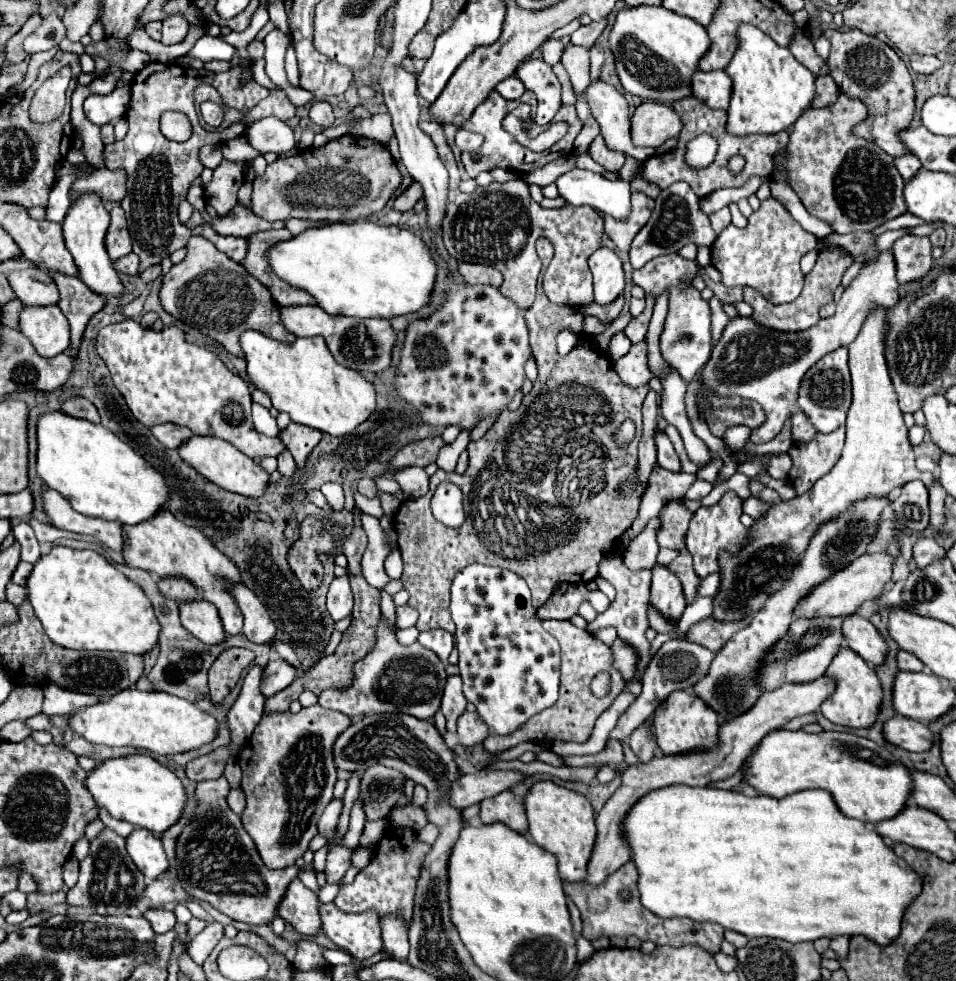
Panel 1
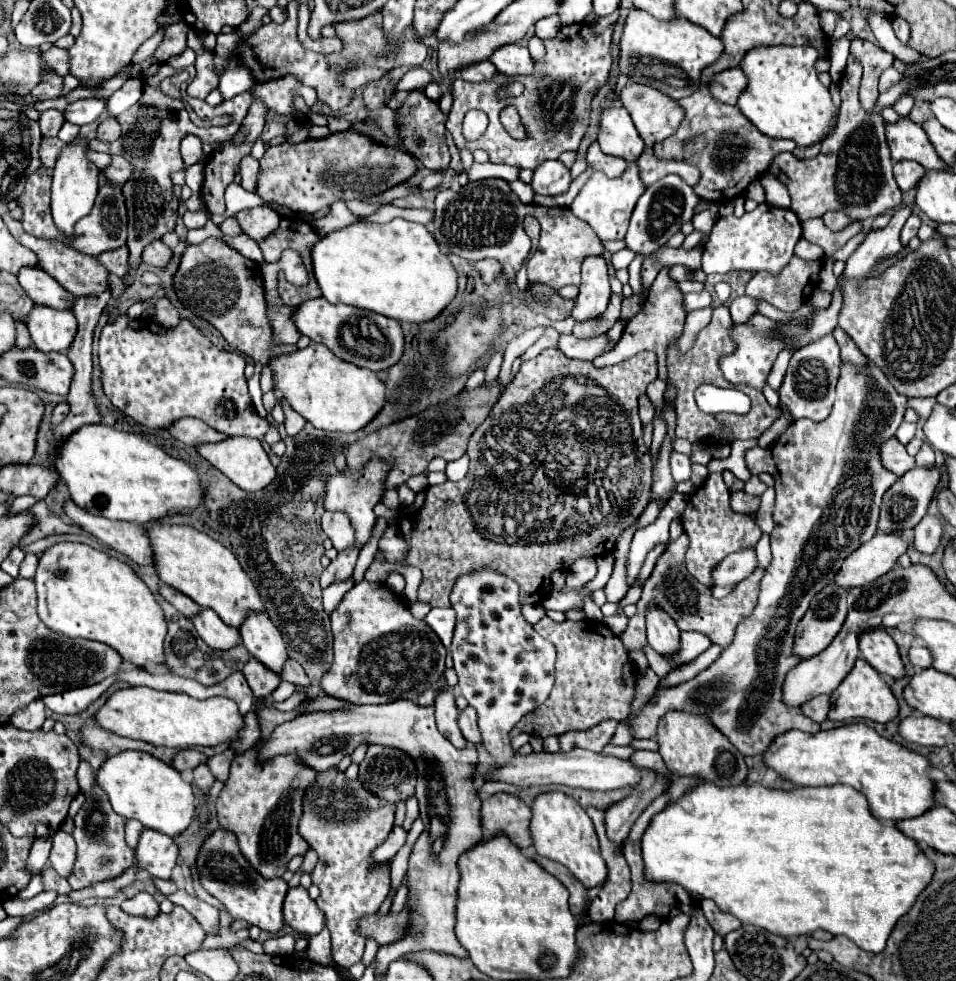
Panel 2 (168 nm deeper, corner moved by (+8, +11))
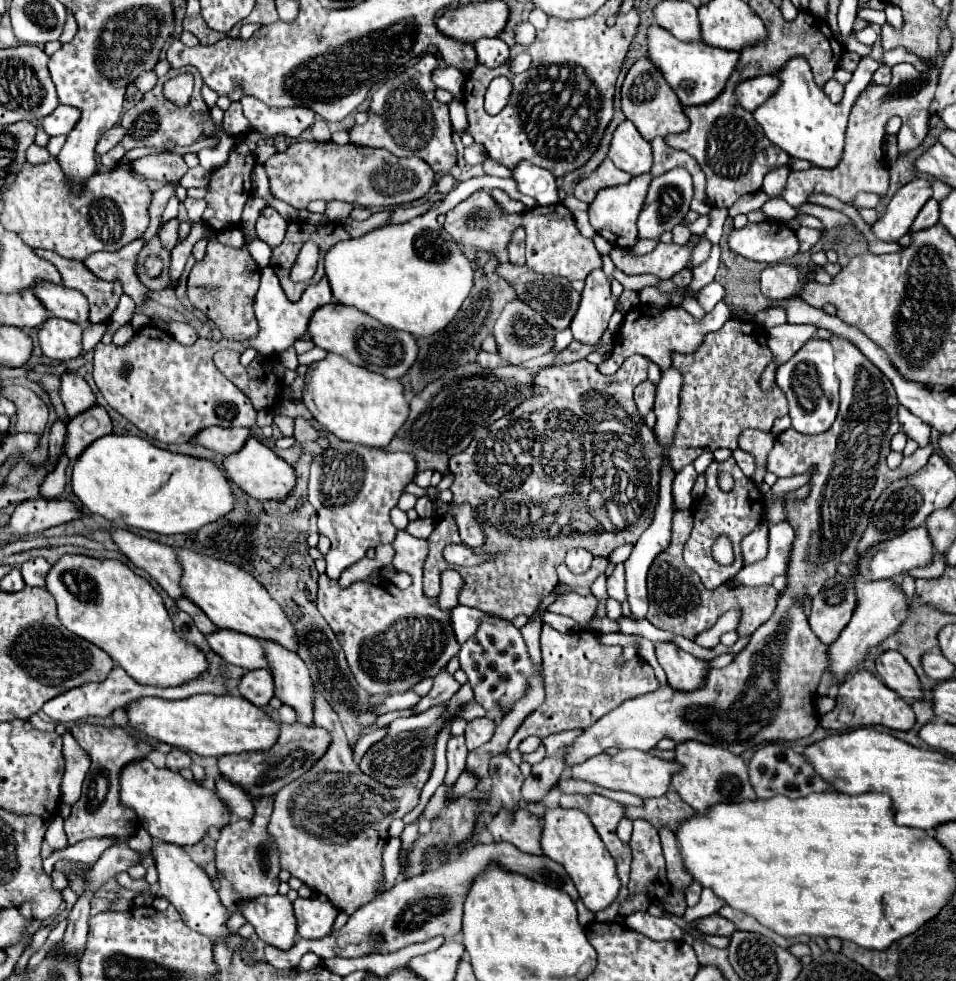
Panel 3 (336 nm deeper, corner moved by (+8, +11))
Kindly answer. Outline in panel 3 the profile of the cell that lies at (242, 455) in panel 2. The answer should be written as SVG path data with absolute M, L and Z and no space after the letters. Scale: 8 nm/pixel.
M248 437L248 441L242 445L240 451L226 455L222 461L228 477L250 497L256 499L284 499L288 497L290 489L294 489L294 469L284 459L276 457L272 449L262 445L258 439Z

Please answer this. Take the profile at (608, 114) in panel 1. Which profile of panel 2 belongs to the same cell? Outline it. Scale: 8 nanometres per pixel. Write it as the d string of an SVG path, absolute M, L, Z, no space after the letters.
M624 107L604 109L598 143L604 153L612 157L622 157L624 161L638 161L640 153L644 151L644 141Z

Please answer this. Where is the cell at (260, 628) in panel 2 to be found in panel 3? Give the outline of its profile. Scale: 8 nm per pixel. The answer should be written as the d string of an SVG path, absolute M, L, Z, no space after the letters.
M262 641L264 657L270 665L270 673L276 685L276 697L294 707L300 723L312 721L312 681L308 675L308 667L300 657L288 649L284 649L276 641Z

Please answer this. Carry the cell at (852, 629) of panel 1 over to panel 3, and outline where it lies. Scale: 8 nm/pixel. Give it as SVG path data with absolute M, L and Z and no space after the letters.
M884 651L876 657L876 673L892 691L896 691L902 699L912 701L920 699L920 683L910 667L910 663L898 651Z

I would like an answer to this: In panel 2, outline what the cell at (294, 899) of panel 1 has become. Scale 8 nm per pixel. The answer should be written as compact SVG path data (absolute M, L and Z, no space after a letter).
M294 887L288 891L284 901L284 919L292 929L306 935L318 935L326 923L324 913L318 909L316 901L308 897L304 887Z

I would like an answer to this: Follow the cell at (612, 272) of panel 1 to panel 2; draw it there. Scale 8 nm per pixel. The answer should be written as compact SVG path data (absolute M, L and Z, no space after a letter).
M586 257L582 263L582 283L580 293L574 299L572 319L576 323L596 319L604 313L610 301L610 281L608 281L608 263L602 257Z

